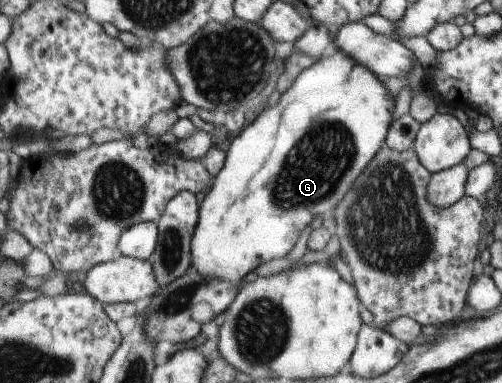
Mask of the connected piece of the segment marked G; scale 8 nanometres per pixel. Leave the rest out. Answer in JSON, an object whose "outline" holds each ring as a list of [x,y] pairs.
{"outline":[[[335,46],[332,47],[329,53],[317,59],[311,67],[301,72],[296,78],[295,84],[288,88],[288,91],[281,93],[280,101],[276,105],[265,106],[254,121],[233,138],[226,152],[227,158],[223,170],[215,177],[211,190],[207,192],[200,203],[200,220],[192,238],[191,270],[195,269],[201,276],[211,281],[229,281],[230,283],[240,284],[249,272],[257,270],[261,264],[265,264],[273,258],[283,258],[287,254],[291,254],[291,250],[295,248],[301,232],[317,216],[322,216],[324,219],[334,216],[334,210],[340,202],[343,202],[348,192],[352,190],[356,180],[360,178],[361,170],[368,166],[369,162],[375,158],[376,152],[380,150],[381,146],[384,146],[384,138],[392,121],[393,103],[394,96],[389,93],[389,89],[369,69],[366,69],[343,49]]]}

